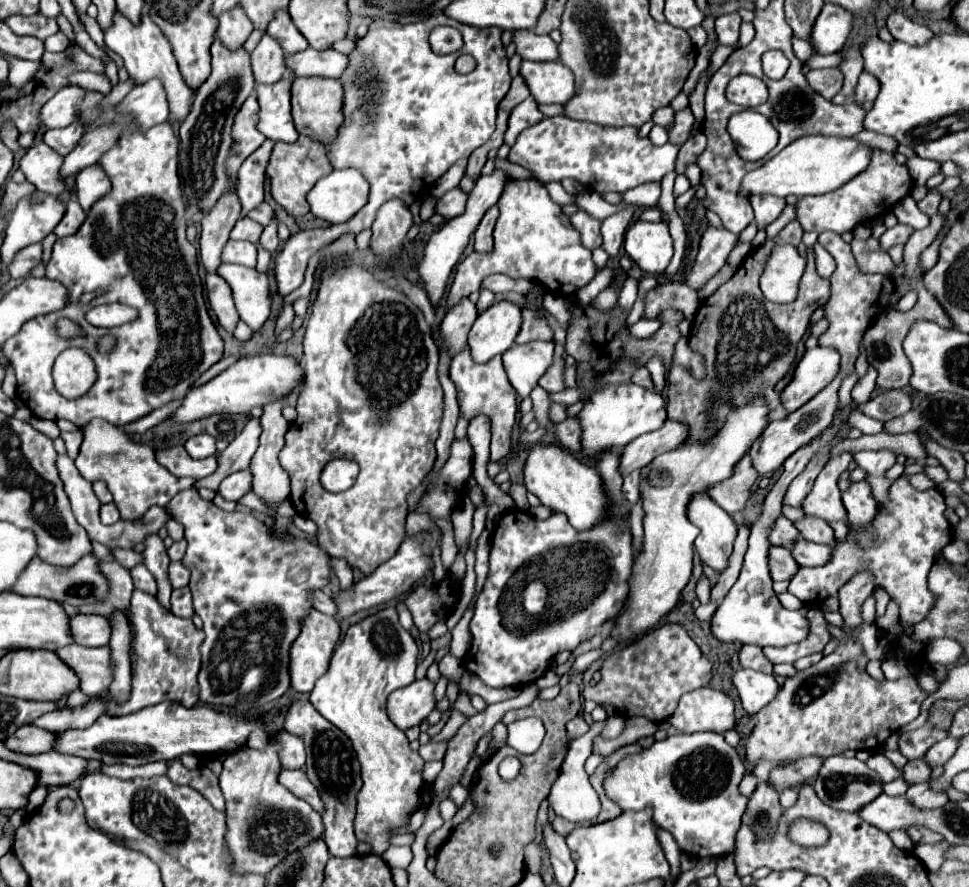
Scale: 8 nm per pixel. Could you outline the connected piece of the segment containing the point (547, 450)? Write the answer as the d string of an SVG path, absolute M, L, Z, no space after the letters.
M530 444L528 446L528 458L524 464L524 486L528 492L532 492L534 496L538 496L538 500L548 506L554 512L564 512L570 520L570 524L576 530L586 530L590 526L594 526L596 522L600 522L600 518L604 518L606 512L606 496L602 492L602 480L596 474L596 470L580 460L576 460L568 450L564 450L558 444Z

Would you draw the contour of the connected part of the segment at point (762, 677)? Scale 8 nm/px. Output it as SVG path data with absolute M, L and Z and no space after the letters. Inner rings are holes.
M742 668L734 674L732 682L748 714L756 714L762 706L766 706L778 694L778 682L772 674Z

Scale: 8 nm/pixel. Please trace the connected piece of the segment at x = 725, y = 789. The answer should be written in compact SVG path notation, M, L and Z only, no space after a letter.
M700 732L700 734L670 734L666 740L654 742L650 748L644 748L640 754L630 754L630 756L626 756L626 758L608 774L604 786L606 786L606 794L608 794L622 810L638 812L638 810L644 810L646 806L650 806L650 808L652 808L652 820L654 820L654 824L660 826L660 828L664 828L664 830L668 830L668 832L674 836L676 844L680 846L680 850L682 850L684 854L694 856L694 858L706 858L706 856L722 858L722 856L728 856L728 854L734 854L734 852L736 852L736 848L734 848L734 846L736 846L736 844L734 844L734 836L736 836L736 832L738 832L738 828L740 828L740 820L742 820L742 814L744 814L746 804L748 804L748 796L742 796L740 790L738 790L738 784L740 784L740 780L744 778L744 774L746 774L746 768L744 768L742 758L738 756L738 752L736 752L732 746L728 746L728 744L724 742L724 736L722 736L722 734L712 734L712 732Z

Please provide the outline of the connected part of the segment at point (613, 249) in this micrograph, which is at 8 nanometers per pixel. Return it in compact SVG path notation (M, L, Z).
M628 204L624 210L608 216L602 222L602 238L604 238L602 248L610 254L610 258L620 254L620 248L622 248L622 242L624 242L624 234L628 230L630 222L634 220L636 208L638 208L636 204Z

